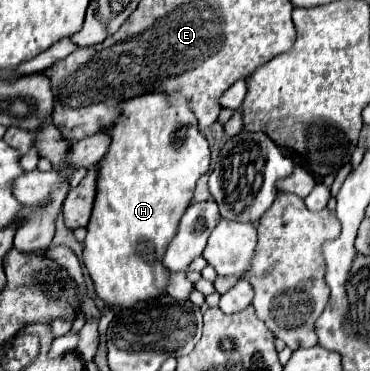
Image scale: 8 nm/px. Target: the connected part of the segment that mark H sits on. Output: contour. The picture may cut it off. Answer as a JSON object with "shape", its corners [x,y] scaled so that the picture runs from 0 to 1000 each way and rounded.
{"shape":[[[395,251],[389,261],[368,261],[368,272],[346,272],[346,283],[335,283],[335,326],[303,337],[292,358],[303,391],[265,439],[265,520],[238,601],[238,633],[227,644],[227,714],[254,757],[259,795],[286,827],[324,838],[449,784],[465,736],[443,725],[438,693],[481,623],[492,574],[519,542],[535,482],[568,450],[568,402],[551,364],[530,348],[530,315],[519,315],[519,299],[497,272],[443,261],[438,251]]]}

